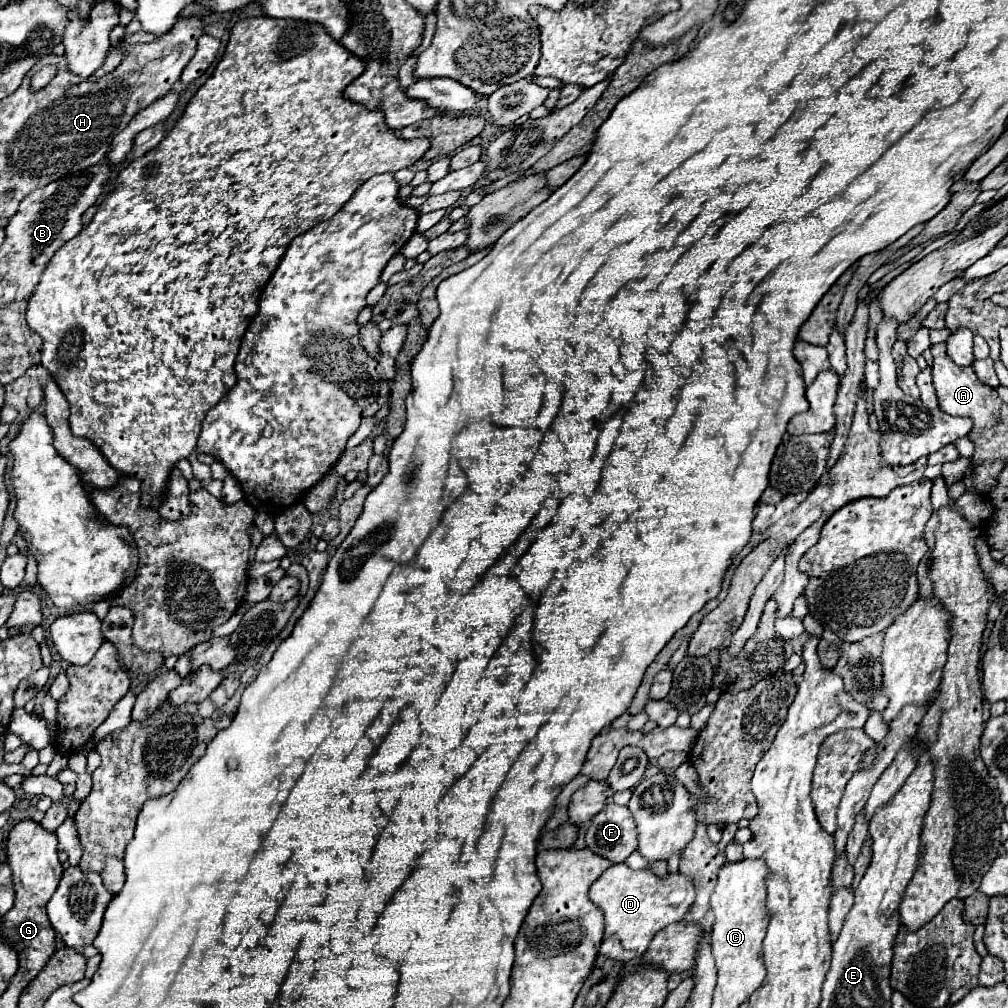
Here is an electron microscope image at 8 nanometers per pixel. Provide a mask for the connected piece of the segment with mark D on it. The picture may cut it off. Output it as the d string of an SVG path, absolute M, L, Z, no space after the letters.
M616 864L604 870L590 886L590 900L604 914L604 940L600 954L610 960L630 962L642 956L658 930L684 918L694 902L694 886L692 880L682 874L670 874L666 880L660 880L648 868L630 870L626 864Z

